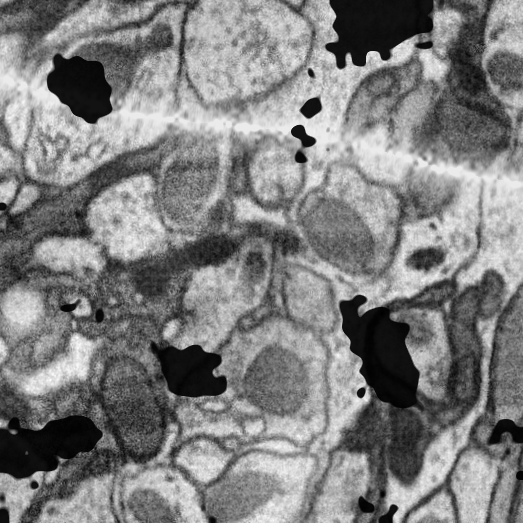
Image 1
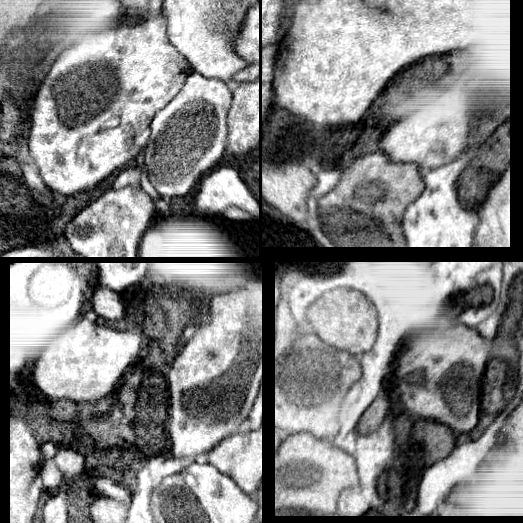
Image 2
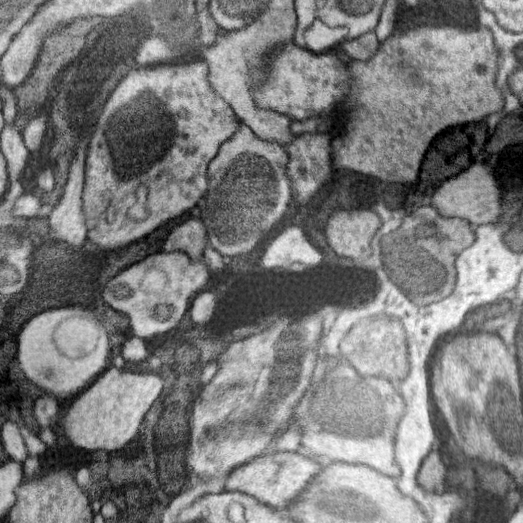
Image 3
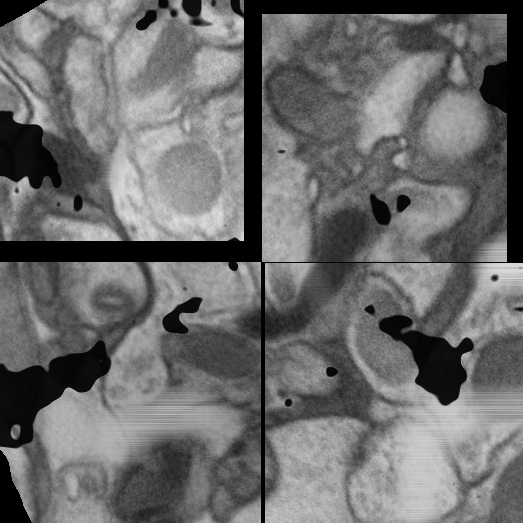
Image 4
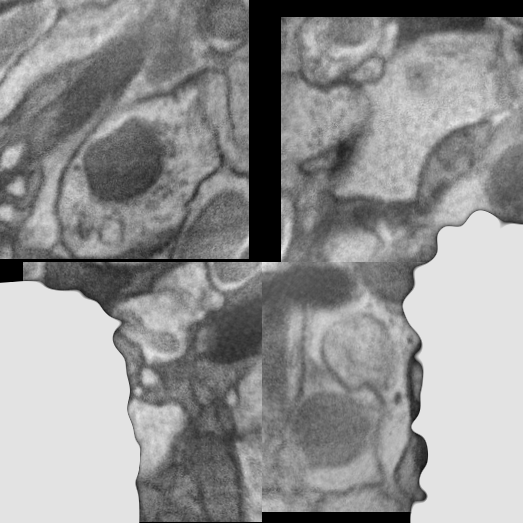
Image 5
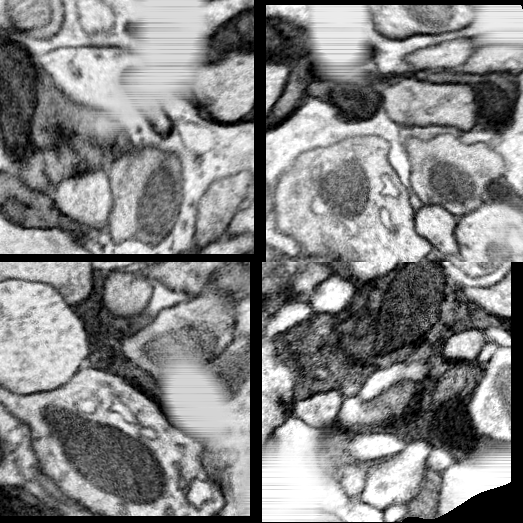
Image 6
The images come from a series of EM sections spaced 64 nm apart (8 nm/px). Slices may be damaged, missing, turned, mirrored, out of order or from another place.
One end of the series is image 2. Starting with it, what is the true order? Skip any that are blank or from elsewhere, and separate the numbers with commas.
2, 3, 5, 4, 1, 6

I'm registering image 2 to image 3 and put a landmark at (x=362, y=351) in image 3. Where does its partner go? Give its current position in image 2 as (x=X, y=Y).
(x=325, y=317)

